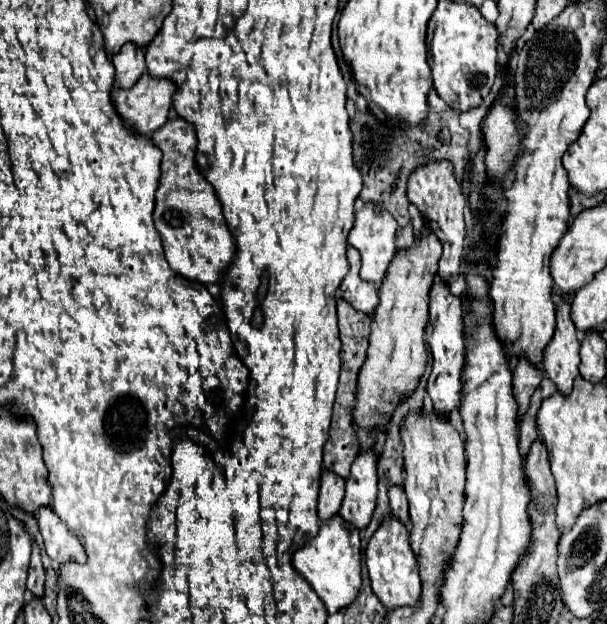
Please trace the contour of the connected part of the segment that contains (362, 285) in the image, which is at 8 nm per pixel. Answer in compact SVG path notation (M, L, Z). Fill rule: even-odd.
M348 248L348 262L350 262L350 270L340 286L340 296L356 310L364 312L364 314L372 314L374 308L378 306L378 292L376 292L376 286L362 280L358 276L358 264L360 264L360 256L358 256L358 250L356 248Z

